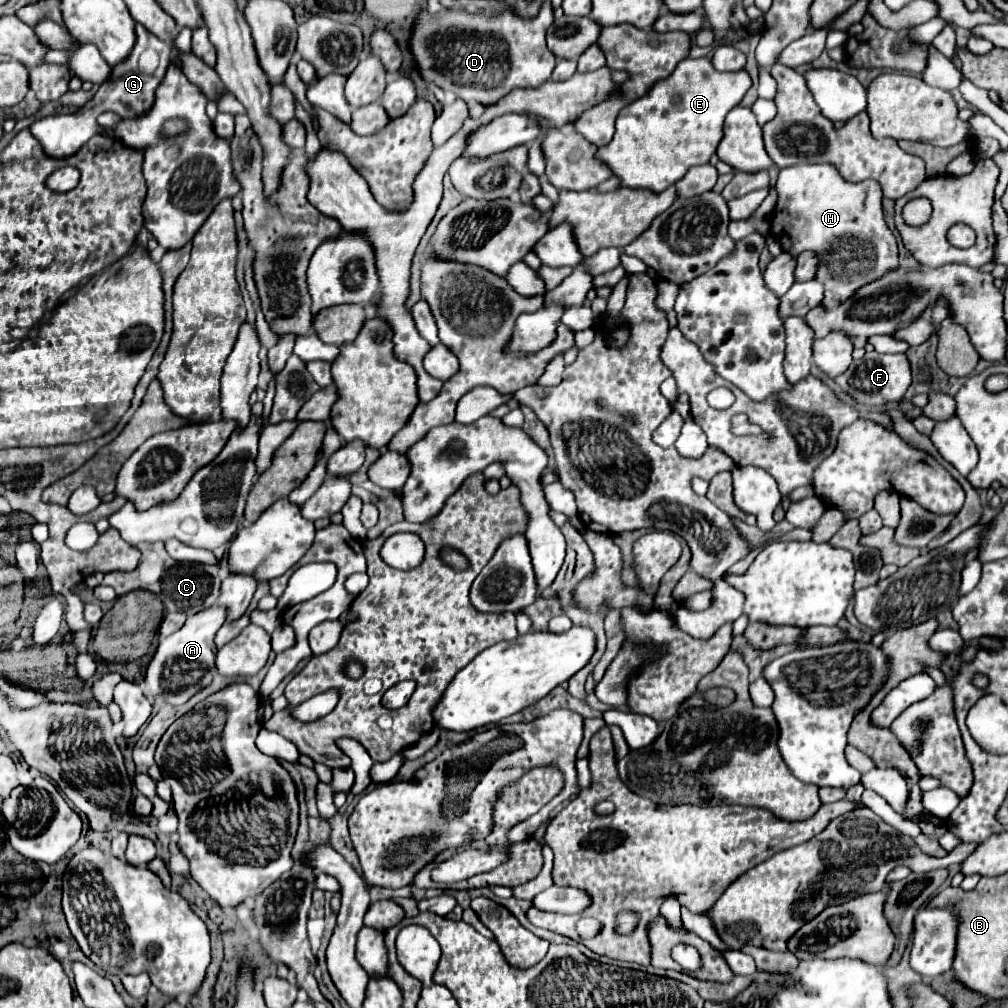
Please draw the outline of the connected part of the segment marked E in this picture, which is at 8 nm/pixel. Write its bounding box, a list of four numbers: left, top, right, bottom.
[597,58,753,194]

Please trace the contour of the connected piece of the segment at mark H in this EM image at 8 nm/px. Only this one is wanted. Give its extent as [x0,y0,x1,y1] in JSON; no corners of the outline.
[771,162,899,306]

